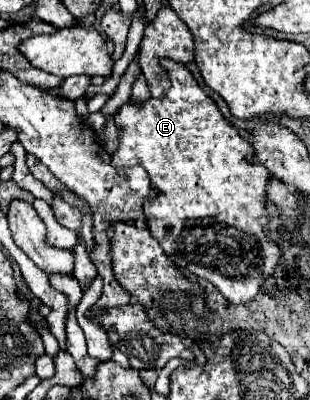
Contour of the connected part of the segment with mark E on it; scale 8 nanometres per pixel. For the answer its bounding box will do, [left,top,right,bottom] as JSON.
[111,61,281,305]

